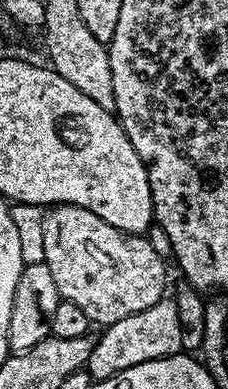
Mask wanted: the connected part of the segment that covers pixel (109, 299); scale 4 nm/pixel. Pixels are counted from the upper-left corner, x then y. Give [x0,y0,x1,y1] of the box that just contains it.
[43,204,167,326]

